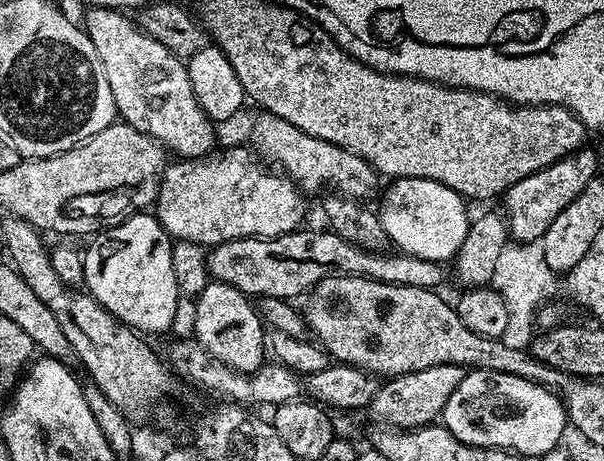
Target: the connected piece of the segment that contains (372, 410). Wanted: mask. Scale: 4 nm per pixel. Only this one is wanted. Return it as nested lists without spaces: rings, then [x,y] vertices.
[[[441,364],[428,366],[428,370],[391,376],[385,382],[379,383],[378,393],[370,402],[369,415],[374,415],[379,420],[379,425],[395,430],[425,428],[427,424],[433,424],[441,417],[448,398],[452,398],[452,390],[460,386],[466,374],[467,369],[461,364]]]

